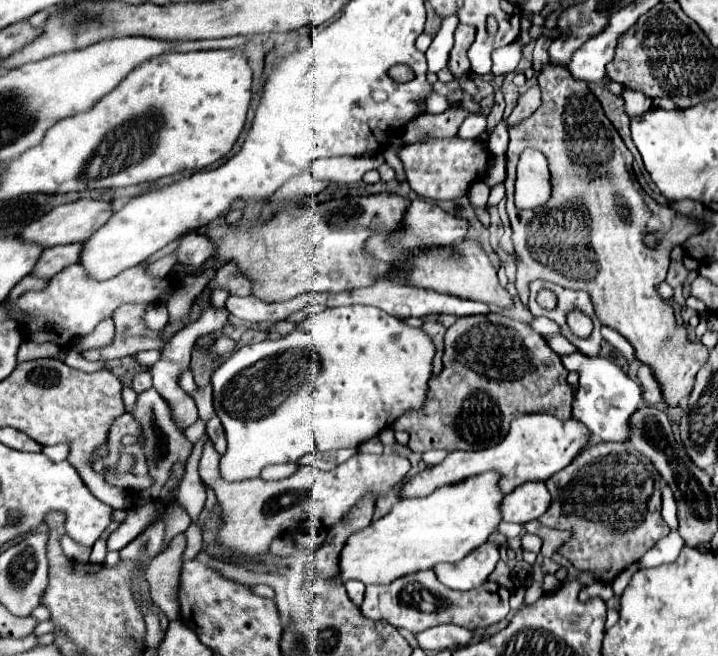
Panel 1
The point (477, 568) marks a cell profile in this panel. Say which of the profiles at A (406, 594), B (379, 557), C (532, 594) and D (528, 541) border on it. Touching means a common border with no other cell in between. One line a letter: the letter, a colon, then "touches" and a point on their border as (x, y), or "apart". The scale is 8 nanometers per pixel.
A: touches (455, 588)
B: touches (461, 558)
C: apart
D: apart

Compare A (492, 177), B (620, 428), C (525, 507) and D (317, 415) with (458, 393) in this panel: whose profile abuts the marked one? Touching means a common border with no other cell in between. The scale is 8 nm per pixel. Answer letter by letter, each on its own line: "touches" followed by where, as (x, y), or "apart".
A: apart
B: touches (562, 364)
C: apart
D: touches (409, 410)

